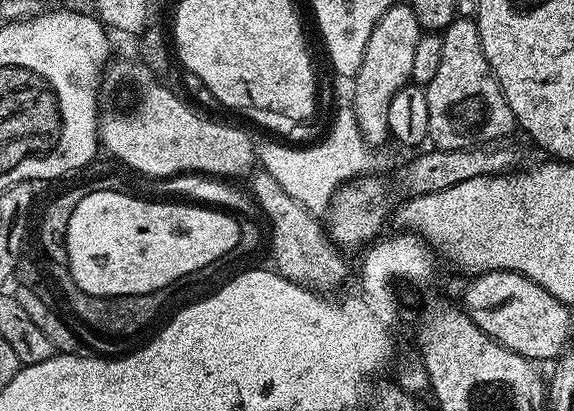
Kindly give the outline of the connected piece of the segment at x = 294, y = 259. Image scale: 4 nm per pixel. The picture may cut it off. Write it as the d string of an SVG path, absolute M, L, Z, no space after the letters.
M263 168L257 169L250 178L252 187L250 193L260 207L263 219L268 219L268 224L272 227L272 260L275 271L295 284L302 284L306 288L311 288L321 294L331 293L331 288L336 288L348 276L348 268L344 265L345 253L332 243L332 237L328 235L325 225L318 221L317 213L312 212L306 206L302 206L282 186L278 186L278 180Z

